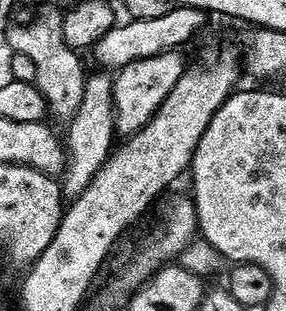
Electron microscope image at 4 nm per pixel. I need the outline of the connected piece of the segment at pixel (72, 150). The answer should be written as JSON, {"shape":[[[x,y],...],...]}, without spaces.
{"shape":[[[91,74],[86,81],[84,101],[80,101],[80,109],[69,120],[70,132],[64,135],[66,148],[66,170],[60,176],[62,194],[67,200],[79,199],[96,181],[96,173],[111,157],[115,150],[116,128],[114,126],[114,81],[109,74]]]}

